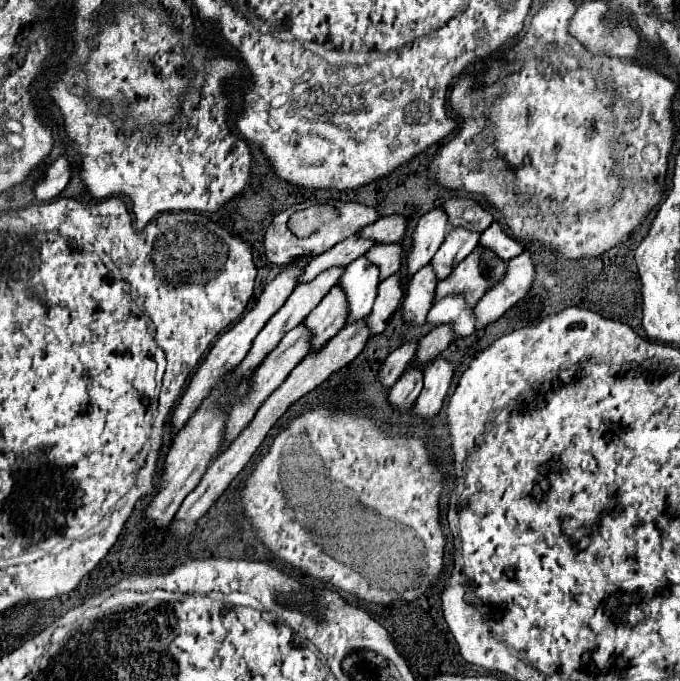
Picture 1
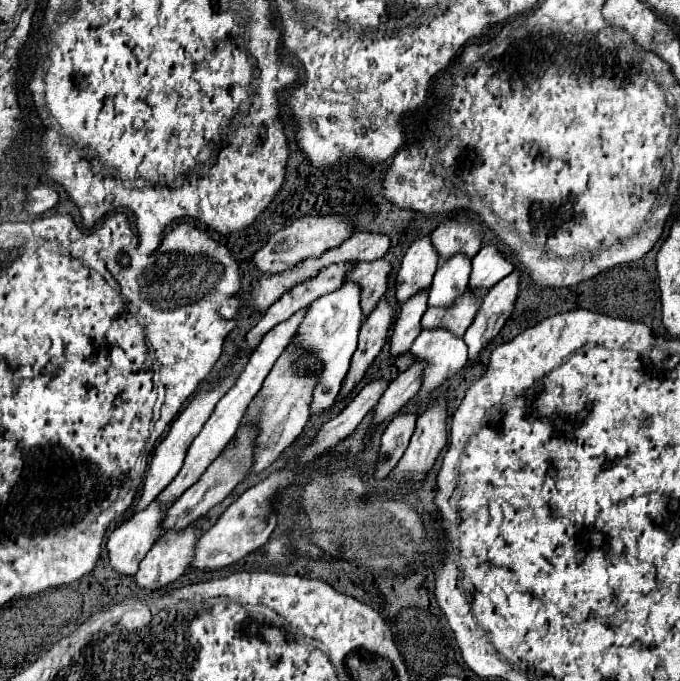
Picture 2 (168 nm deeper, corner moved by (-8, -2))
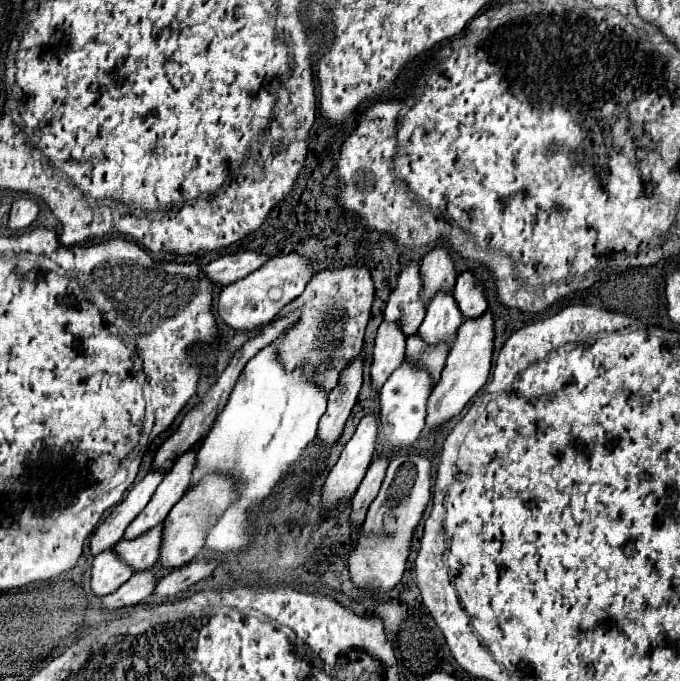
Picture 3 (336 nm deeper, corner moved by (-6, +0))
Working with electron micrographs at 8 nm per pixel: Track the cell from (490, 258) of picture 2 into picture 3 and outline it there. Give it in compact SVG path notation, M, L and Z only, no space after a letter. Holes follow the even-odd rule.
M466 269L458 275L458 283L454 287L454 297L466 319L478 317L480 313L484 313L488 309L484 281L472 269Z

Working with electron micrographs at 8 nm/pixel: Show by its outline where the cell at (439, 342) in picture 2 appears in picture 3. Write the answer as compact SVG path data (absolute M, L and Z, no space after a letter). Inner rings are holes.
M406 359L388 377L388 381L380 391L380 425L386 439L392 445L406 447L420 437L426 423L426 405L432 395L432 387L436 387L436 383L432 381L432 375L428 373L428 369L424 365L418 365Z

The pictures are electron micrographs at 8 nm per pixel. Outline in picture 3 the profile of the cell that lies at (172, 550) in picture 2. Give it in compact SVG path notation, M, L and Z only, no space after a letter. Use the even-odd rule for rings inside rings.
M142 569L142 571L136 571L118 591L106 595L102 599L104 607L108 609L118 609L118 607L126 607L126 605L136 605L144 599L148 599L154 589L156 589L156 575L152 569Z

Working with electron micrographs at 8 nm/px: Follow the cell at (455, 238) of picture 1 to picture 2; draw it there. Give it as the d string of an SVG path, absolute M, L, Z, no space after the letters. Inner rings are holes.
M454 255L444 261L436 275L428 295L428 305L432 307L452 307L458 297L468 289L470 277L470 259L464 255Z

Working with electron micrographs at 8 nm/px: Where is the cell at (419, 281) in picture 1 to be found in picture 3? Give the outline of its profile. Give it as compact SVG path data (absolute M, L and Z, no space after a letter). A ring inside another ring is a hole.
M384 321L378 327L376 335L376 347L374 347L374 361L372 361L372 385L374 389L382 389L388 375L400 365L400 359L404 359L406 351L406 335L402 331L402 325L396 321Z

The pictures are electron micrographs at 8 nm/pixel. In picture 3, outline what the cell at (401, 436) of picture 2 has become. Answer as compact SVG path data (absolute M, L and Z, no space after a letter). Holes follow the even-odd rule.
M380 455L378 459L374 459L370 463L368 473L362 479L360 487L356 489L356 495L354 495L354 501L352 501L352 521L354 521L354 525L362 525L370 503L376 499L376 495L380 491L388 463L390 463L390 459L386 455Z

